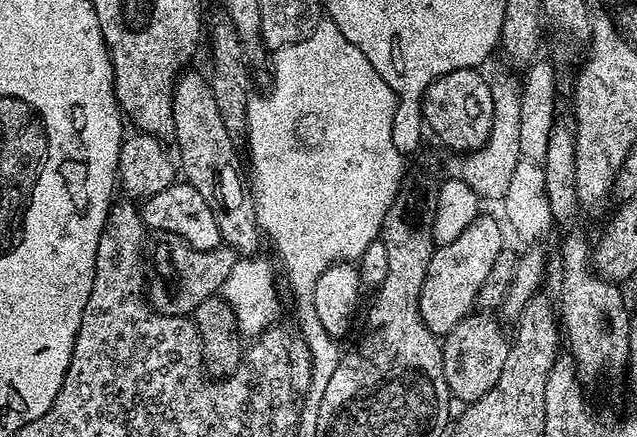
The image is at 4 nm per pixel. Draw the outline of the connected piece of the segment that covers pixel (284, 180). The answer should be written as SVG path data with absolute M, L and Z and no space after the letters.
M323 19L318 22L318 26L303 39L294 44L290 44L286 48L277 50L274 54L274 63L272 65L272 89L269 95L264 93L251 94L248 103L248 119L246 120L246 144L248 143L248 153L250 155L250 165L248 167L253 171L250 175L253 189L253 198L257 205L257 221L259 228L270 237L271 241L276 245L278 253L282 259L286 277L290 283L292 293L295 296L296 303L294 309L296 311L296 321L298 323L297 330L299 336L304 341L309 349L310 355L310 383L306 388L304 398L300 407L300 417L312 419L314 415L319 415L321 400L324 399L325 388L328 387L329 380L332 379L333 372L339 366L339 359L342 354L339 342L332 336L328 335L328 331L324 330L324 323L321 322L318 312L316 312L315 293L316 281L320 279L324 271L339 261L356 261L361 257L363 249L379 238L384 221L384 216L388 213L388 208L392 205L392 200L398 194L399 187L402 185L402 178L406 174L406 165L396 165L396 167L382 167L386 163L382 161L390 161L390 159L382 159L382 153L376 153L374 159L366 159L362 153L362 113L368 113L368 107L372 105L372 99L376 99L380 95L380 91L384 93L384 79L380 79L380 75L376 72L376 67L372 67L372 63L368 63L368 59L364 59L364 54L360 52L360 47L352 47L352 43L348 43L348 39L344 39L344 35L340 35L340 27L336 27L336 23L332 23L329 19Z

